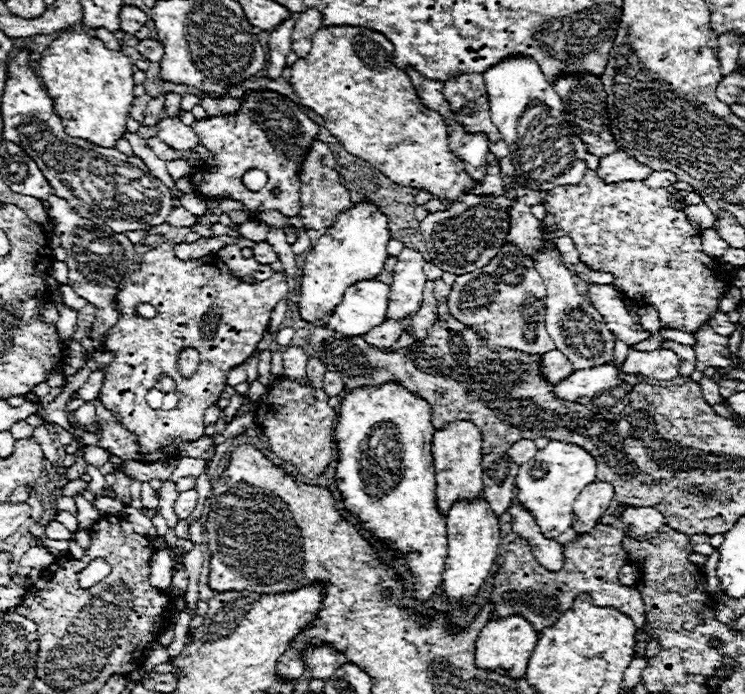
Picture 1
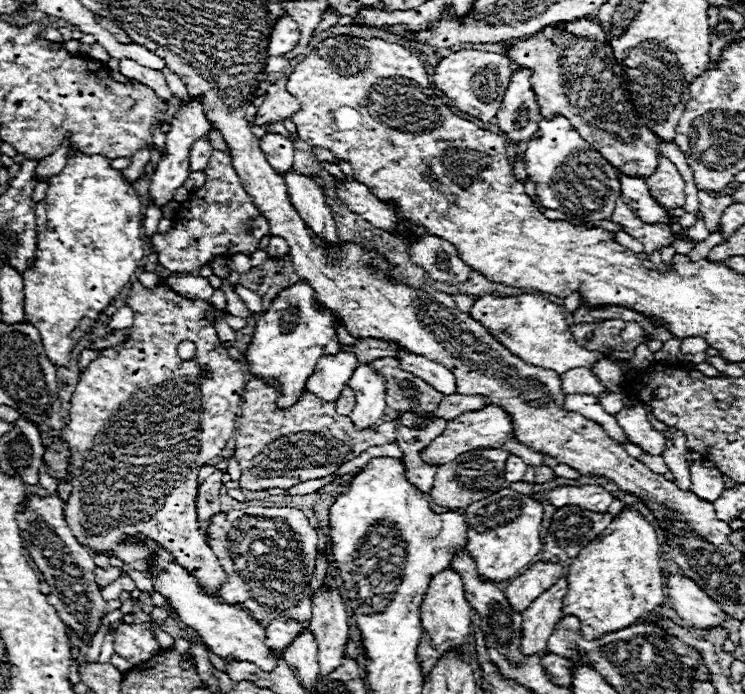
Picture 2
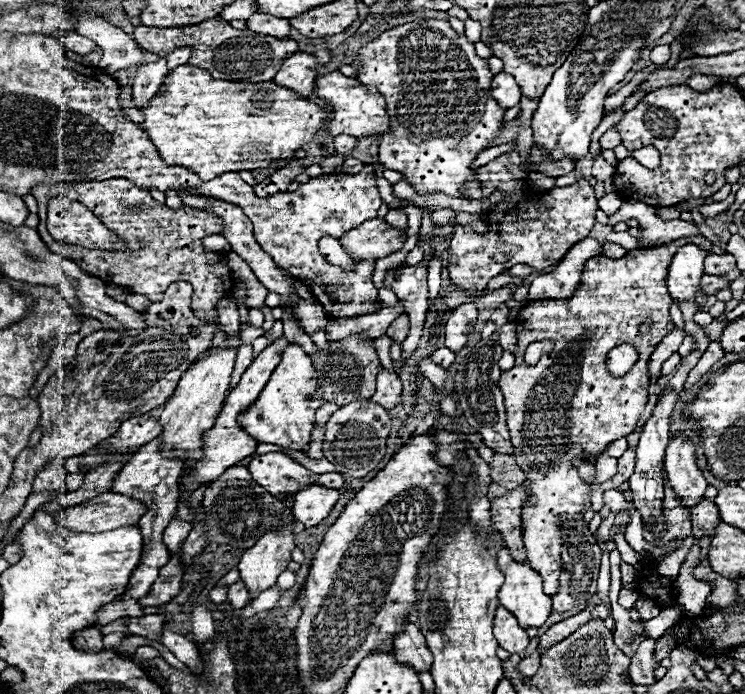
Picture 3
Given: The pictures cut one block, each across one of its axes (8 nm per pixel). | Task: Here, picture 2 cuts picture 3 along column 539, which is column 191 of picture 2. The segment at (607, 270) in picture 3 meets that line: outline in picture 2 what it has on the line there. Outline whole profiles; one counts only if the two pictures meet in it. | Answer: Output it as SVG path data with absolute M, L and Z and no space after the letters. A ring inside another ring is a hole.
M136 280L130 286L126 304L134 310L130 338L122 346L106 348L98 360L90 362L80 374L80 380L72 392L68 416L70 424L62 436L72 446L70 450L74 456L70 470L78 478L72 480L72 494L64 506L64 514L80 544L96 552L112 550L120 560L140 572L144 572L148 566L148 548L138 544L124 546L118 544L118 540L144 532L160 542L162 548L172 552L172 556L192 576L196 576L210 594L216 594L216 588L226 580L226 572L206 544L204 532L198 524L198 472L210 458L224 450L226 442L234 434L248 366L228 356L214 330L216 310L208 302L188 300L176 294L166 286L164 280L152 290L146 290ZM182 340L192 340L196 344L196 362L212 372L210 378L202 380L198 366L194 362L184 362L176 354L176 346Z

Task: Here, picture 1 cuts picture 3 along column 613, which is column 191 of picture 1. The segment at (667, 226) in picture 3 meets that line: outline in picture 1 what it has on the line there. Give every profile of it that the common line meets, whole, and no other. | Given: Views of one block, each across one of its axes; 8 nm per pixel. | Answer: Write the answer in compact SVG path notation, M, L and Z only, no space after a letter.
M172 208L166 222L174 228L182 228L182 226L192 226L192 218L194 214L190 214L186 208Z

